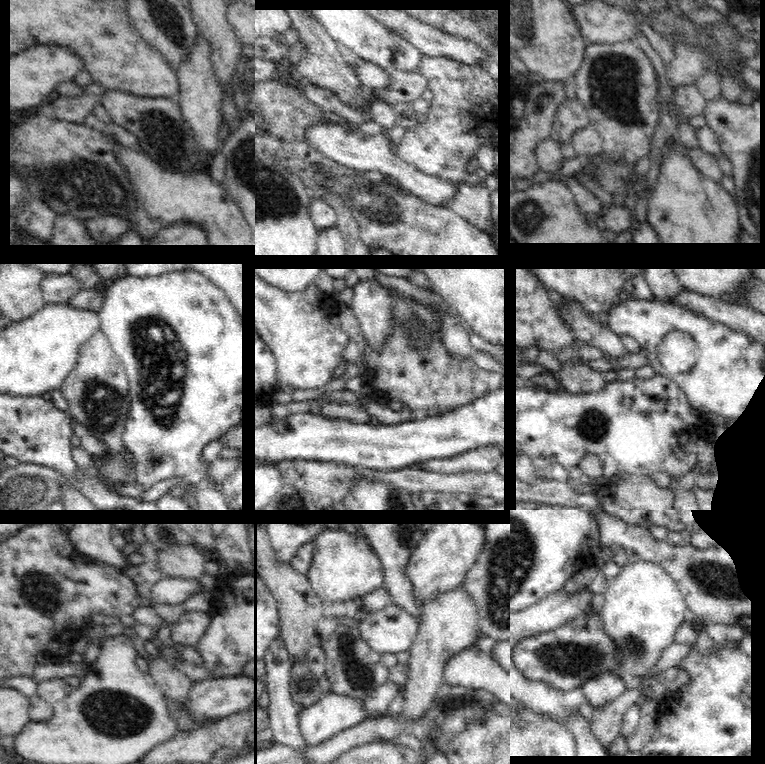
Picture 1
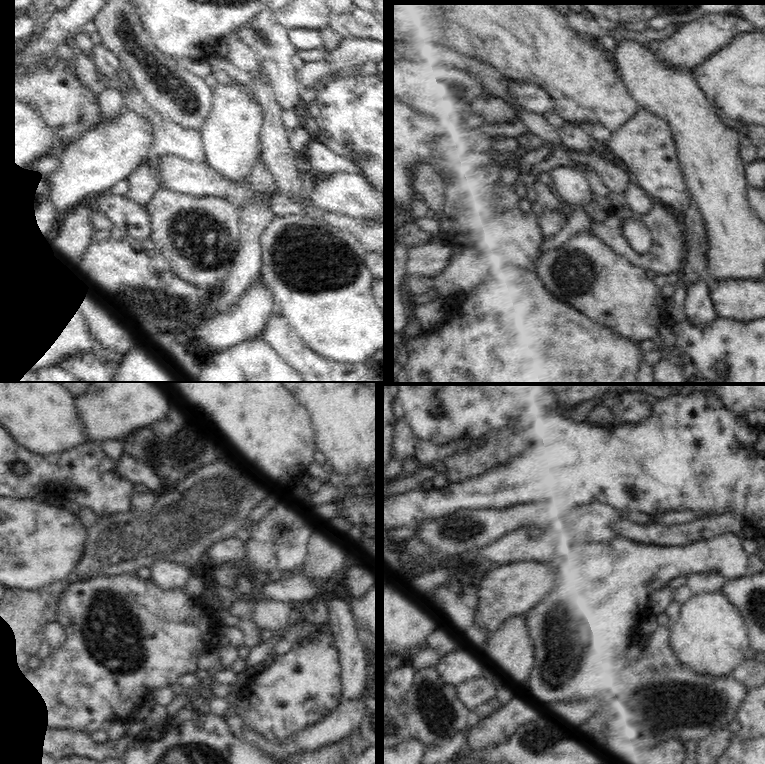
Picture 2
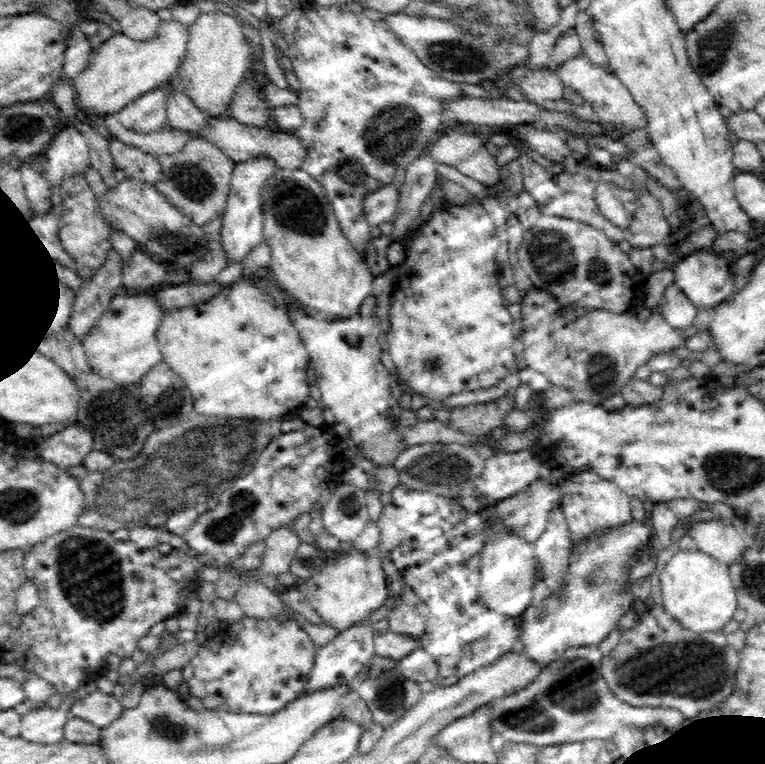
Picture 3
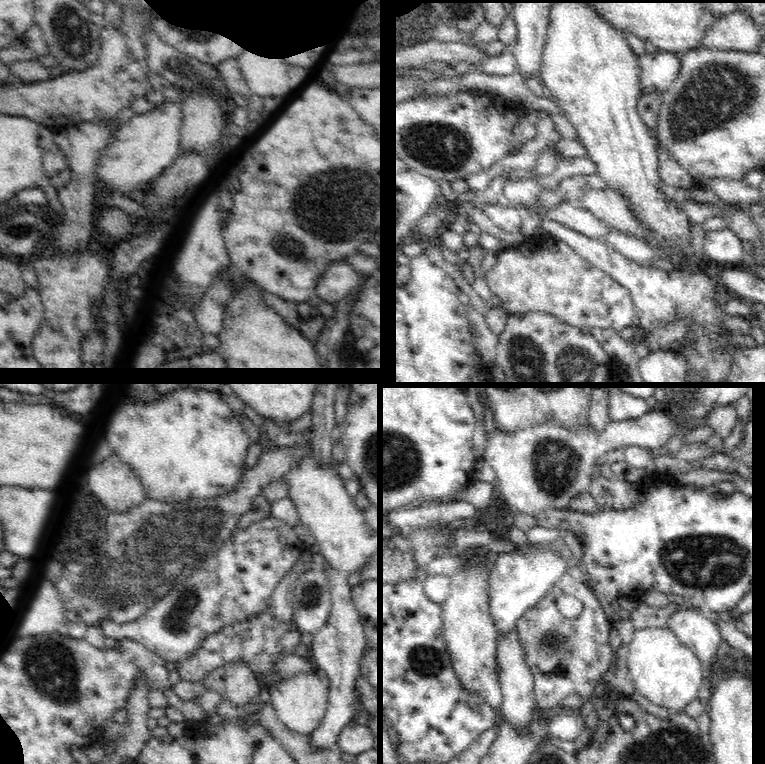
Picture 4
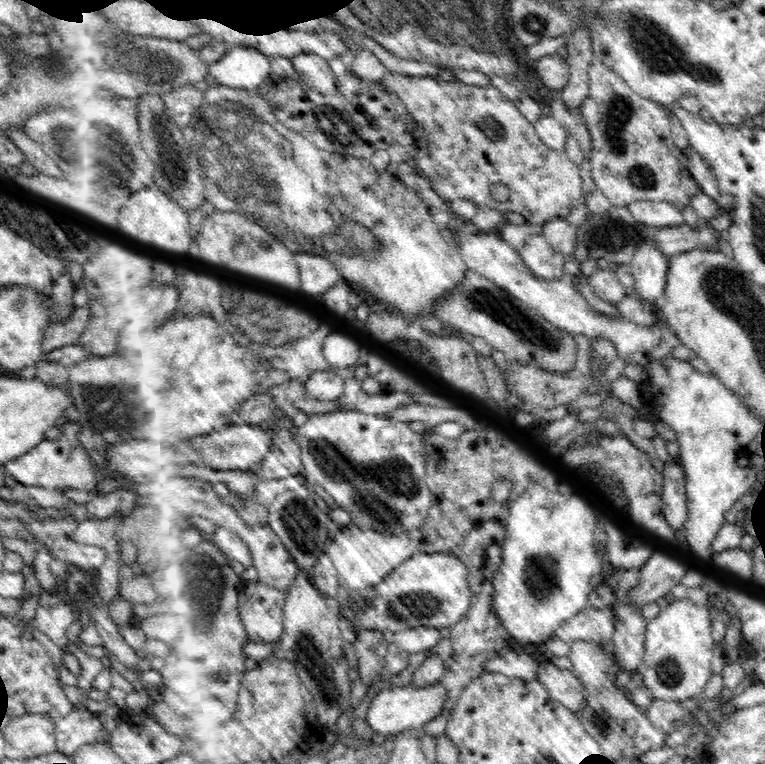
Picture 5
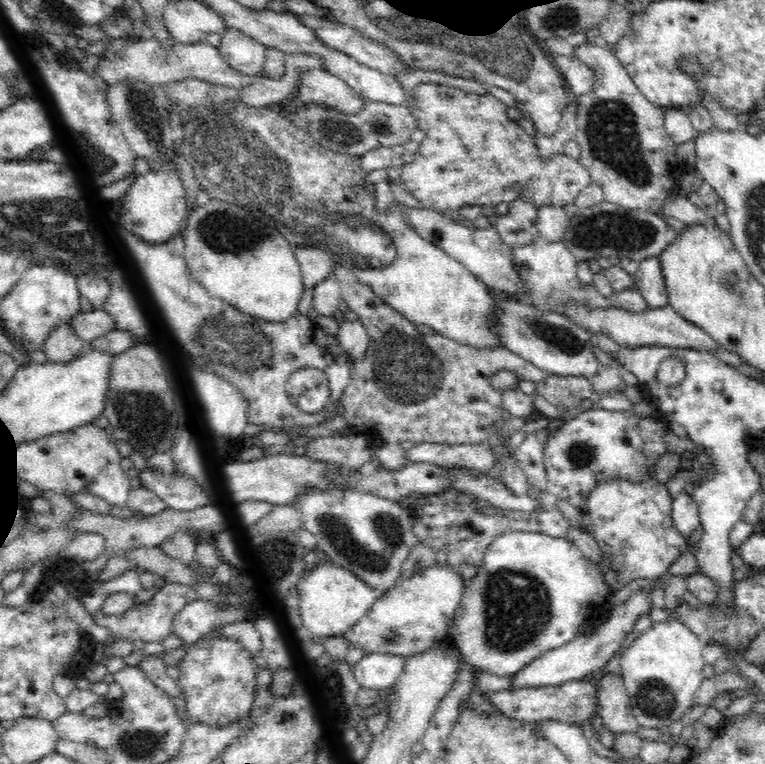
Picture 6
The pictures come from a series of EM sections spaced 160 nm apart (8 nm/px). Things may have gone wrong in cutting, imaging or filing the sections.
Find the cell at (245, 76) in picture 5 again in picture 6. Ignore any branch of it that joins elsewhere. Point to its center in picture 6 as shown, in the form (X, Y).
(241, 51)

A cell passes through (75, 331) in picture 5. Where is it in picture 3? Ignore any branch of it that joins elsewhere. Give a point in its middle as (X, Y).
(140, 272)

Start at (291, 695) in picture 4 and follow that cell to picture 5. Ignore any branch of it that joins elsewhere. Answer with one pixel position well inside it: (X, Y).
(363, 561)

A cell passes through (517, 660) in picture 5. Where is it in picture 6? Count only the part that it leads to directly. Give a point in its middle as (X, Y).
(575, 702)

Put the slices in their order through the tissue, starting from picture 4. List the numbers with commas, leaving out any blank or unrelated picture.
4, 3, 2, 1, 6, 5

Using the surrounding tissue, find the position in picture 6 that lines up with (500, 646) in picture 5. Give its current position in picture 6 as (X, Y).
(476, 675)

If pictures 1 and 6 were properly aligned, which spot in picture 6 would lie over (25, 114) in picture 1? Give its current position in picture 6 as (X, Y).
(40, 168)

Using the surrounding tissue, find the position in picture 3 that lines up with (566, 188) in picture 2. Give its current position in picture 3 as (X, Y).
(549, 157)

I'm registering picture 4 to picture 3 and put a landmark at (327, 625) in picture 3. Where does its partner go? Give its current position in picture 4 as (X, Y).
(293, 717)

